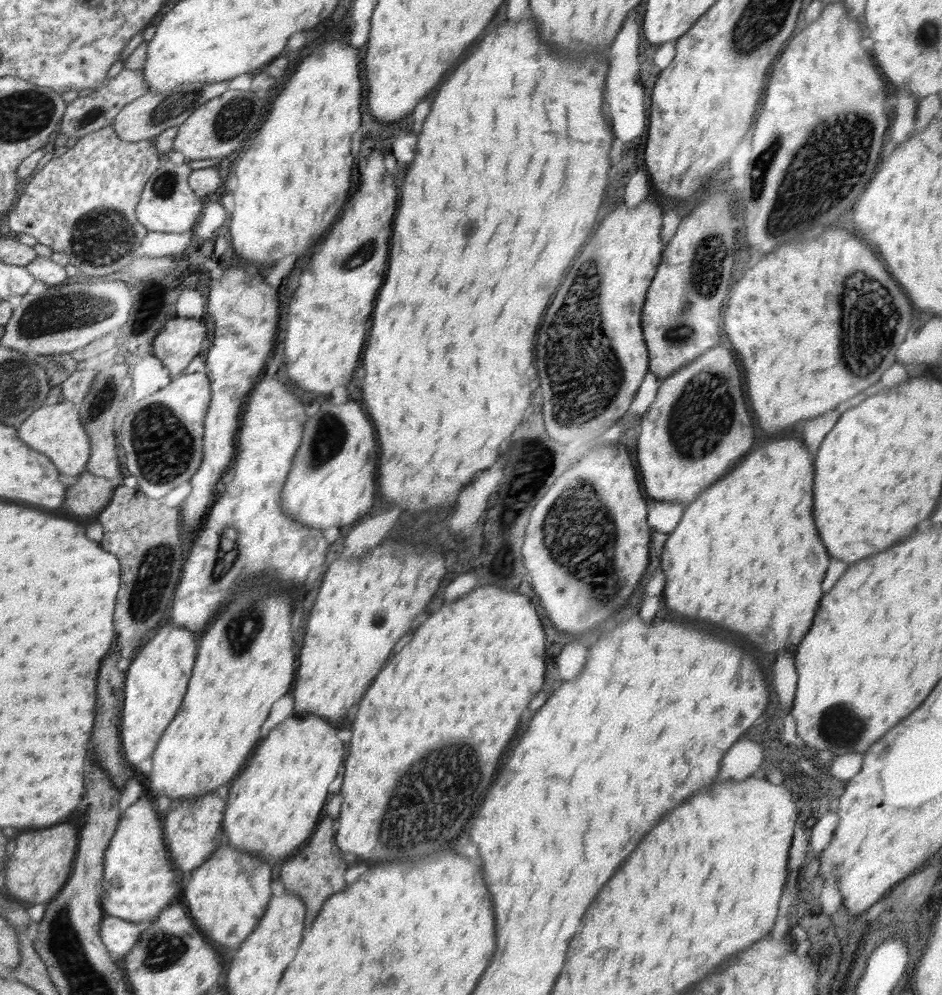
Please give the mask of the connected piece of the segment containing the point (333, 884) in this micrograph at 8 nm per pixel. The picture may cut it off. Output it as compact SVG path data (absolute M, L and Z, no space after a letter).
M327 813L322 814L322 818L316 827L316 832L312 833L312 836L308 838L308 844L302 850L297 851L291 858L288 858L282 869L277 872L277 876L284 883L284 892L299 896L306 906L306 924L304 924L304 928L308 928L308 924L312 924L312 920L318 916L322 904L328 900L326 896L342 892L348 886L344 880L344 874L348 865L342 861L342 854L339 850L334 850L334 834L336 834L336 831L336 823L333 822Z

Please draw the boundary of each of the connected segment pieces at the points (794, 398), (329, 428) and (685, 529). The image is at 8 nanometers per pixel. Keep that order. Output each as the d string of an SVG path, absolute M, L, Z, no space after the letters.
M828 228L818 240L812 240L812 242L792 242L790 246L796 246L796 248L778 248L776 252L764 256L754 268L750 268L740 282L736 282L738 278L735 278L731 283L730 290L732 292L727 297L728 302L725 303L726 310L724 310L724 314L726 314L724 316L724 332L726 332L728 340L732 342L736 354L740 356L740 360L744 364L750 406L752 406L754 414L758 416L758 426L768 436L774 437L788 432L790 428L794 428L802 420L810 420L810 418L816 418L820 414L826 414L826 412L834 410L836 406L852 400L862 390L866 390L872 384L876 384L880 380L880 376L894 364L894 360L896 360L894 352L902 344L902 340L906 336L906 330L910 328L910 322L914 318L914 310L912 310L908 298L904 296L904 292L900 290L900 286L886 272L886 268L884 268L886 264L882 260L878 260L876 254L874 254L874 250L866 242L862 242L860 238L850 236L842 228Z
M331 397L320 406L318 414L305 422L304 438L294 456L292 468L288 472L286 484L282 488L282 508L284 514L293 520L308 524L310 528L328 530L334 526L353 524L360 516L364 516L374 502L374 480L376 480L376 462L378 462L378 445L376 431L370 424L371 417L365 411L362 402L347 400L346 403L336 405Z
M782 438L782 440L774 440L762 448L758 448L756 452L752 452L750 456L746 456L726 478L716 484L712 484L708 490L704 489L696 500L693 500L684 509L684 514L676 528L665 538L660 559L662 560L662 568L665 576L665 587L663 596L666 598L666 608L678 616L678 618L686 618L686 620L700 620L702 624L710 624L714 628L720 628L722 632L728 632L730 636L736 636L740 640L744 640L748 646L752 646L754 640L754 650L762 652L762 654L770 654L776 656L780 652L780 648L798 648L801 640L806 636L809 628L812 626L817 608L820 604L820 598L824 596L822 592L822 580L824 574L828 570L828 562L830 556L826 554L824 544L820 542L818 530L814 526L814 518L812 518L812 480L814 480L814 468L812 468L812 458L806 451L805 442L798 438Z

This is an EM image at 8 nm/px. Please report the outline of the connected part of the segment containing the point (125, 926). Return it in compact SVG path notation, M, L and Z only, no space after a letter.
M106 915L100 925L103 928L101 934L103 943L113 955L122 958L132 952L147 926L150 926L150 922L135 923Z

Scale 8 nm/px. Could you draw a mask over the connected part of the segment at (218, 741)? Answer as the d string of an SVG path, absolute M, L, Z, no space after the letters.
M254 584L250 590L244 590L216 620L214 624L210 623L210 628L206 628L204 632L198 636L198 648L196 655L196 662L190 677L186 694L182 700L179 711L176 712L176 716L172 719L172 722L168 724L168 728L164 730L154 754L151 755L152 770L149 778L149 787L153 798L158 798L161 794L165 794L171 800L175 798L189 798L189 800L195 800L195 798L201 798L209 792L215 792L218 786L226 784L226 782L232 780L238 771L246 764L246 762L252 756L252 753L256 749L256 746L260 743L262 737L260 736L260 726L264 724L268 712L272 708L272 704L282 698L284 694L288 694L290 690L290 684L294 680L294 660L296 660L296 654L294 654L294 641L290 636L290 622L292 622L292 598L290 594L284 590L270 590L270 586L264 586L264 584Z

